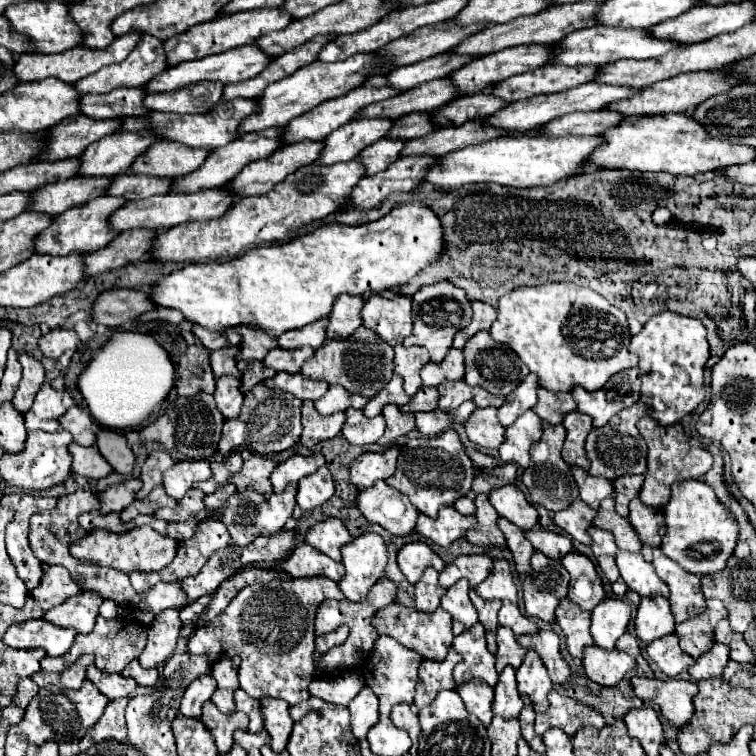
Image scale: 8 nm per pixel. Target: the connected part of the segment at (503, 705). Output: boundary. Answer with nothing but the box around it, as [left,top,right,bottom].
[492,666,522,718]

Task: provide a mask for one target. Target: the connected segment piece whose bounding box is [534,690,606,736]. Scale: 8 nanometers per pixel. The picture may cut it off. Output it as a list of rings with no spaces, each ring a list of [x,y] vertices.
[[[554,690],[548,694],[548,700],[550,700],[548,710],[544,714],[536,714],[534,726],[536,726],[538,736],[542,736],[542,732],[546,732],[548,728],[560,728],[568,736],[574,736],[586,724],[592,724],[596,728],[606,726],[604,716],[588,704],[582,704],[574,698],[562,696]]]

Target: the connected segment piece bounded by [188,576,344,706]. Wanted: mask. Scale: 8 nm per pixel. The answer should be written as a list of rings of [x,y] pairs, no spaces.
[[[314,576],[314,578],[292,578],[292,580],[270,580],[270,582],[256,582],[252,586],[242,588],[234,600],[228,604],[228,608],[218,614],[212,622],[206,622],[200,626],[188,642],[190,654],[206,654],[210,660],[218,662],[222,658],[240,656],[240,688],[246,690],[252,698],[262,696],[274,696],[284,698],[290,706],[298,704],[308,694],[308,684],[314,680],[314,616],[316,608],[324,600],[344,600],[338,584],[326,576]]]

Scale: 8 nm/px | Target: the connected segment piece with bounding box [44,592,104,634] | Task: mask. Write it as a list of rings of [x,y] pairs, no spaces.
[[[84,592],[80,596],[72,596],[64,604],[50,608],[44,618],[52,620],[52,624],[62,628],[74,628],[82,634],[88,634],[94,628],[94,622],[98,618],[98,608],[102,604],[102,596],[96,592]]]

